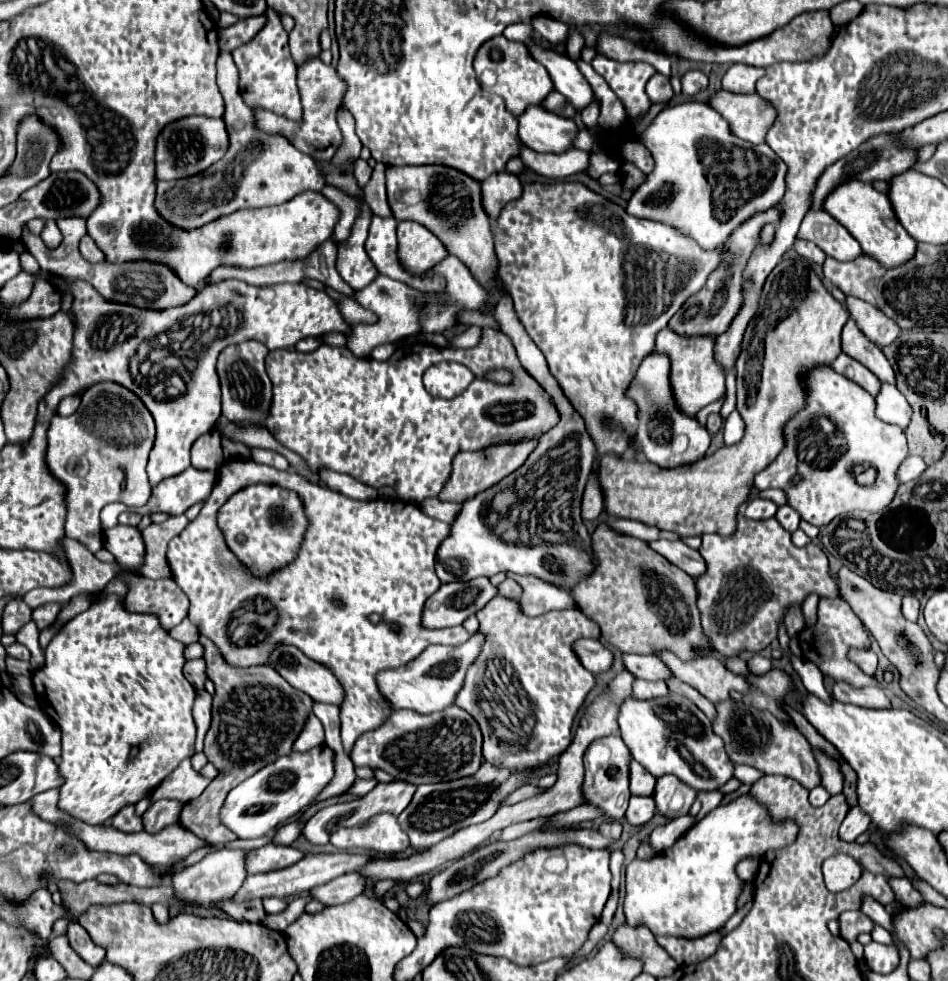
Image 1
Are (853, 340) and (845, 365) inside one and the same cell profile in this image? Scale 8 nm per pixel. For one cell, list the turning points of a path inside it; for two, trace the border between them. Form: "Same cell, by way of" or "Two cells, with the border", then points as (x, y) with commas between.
Two cells, with the border (842, 353), (846, 353), (854, 358), (854, 360), (860, 362), (860, 364), (866, 366), (870, 372), (873, 372), (880, 379), (881, 383)

